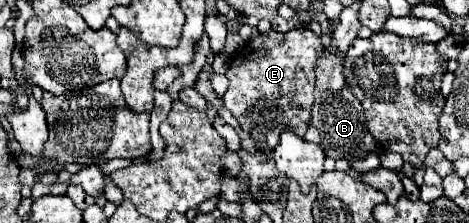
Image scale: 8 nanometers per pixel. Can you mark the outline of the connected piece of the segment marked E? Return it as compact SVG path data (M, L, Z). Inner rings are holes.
M293 29L287 33L269 31L267 35L261 33L259 37L247 41L231 59L229 69L225 73L229 79L227 93L223 95L225 107L233 113L233 117L241 125L241 129L249 131L251 137L265 149L275 149L279 135L285 129L291 129L299 137L303 137L303 133L307 131L307 127L311 123L311 107L315 103L315 99L313 99L315 67L317 67L317 59L321 55L321 51L323 51L321 39L315 33L311 33L309 29Z

